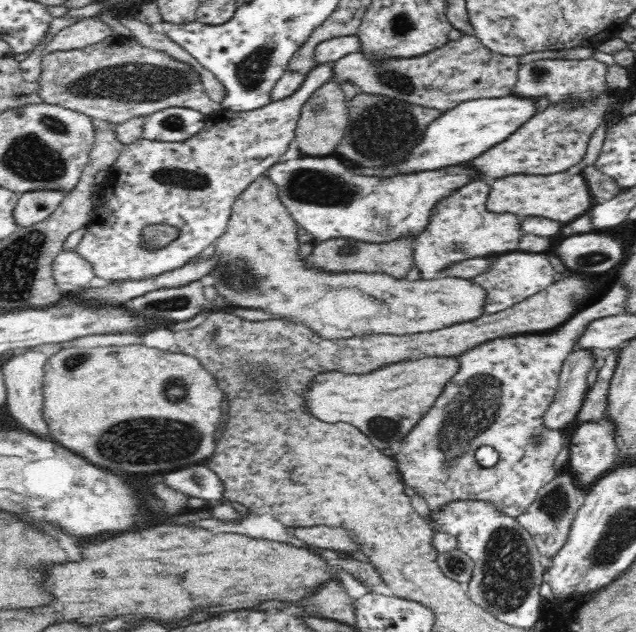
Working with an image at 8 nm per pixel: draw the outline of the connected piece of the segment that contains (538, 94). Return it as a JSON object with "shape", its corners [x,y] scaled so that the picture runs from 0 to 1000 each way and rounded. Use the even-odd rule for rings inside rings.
{"shape":[[[934,92],[925,93],[846,93],[840,98],[825,100],[813,116],[813,134],[808,136],[807,149],[821,153],[836,153],[847,158],[862,153],[866,163],[887,160],[890,153],[925,157],[931,150],[940,150],[953,138],[953,101]]]}

